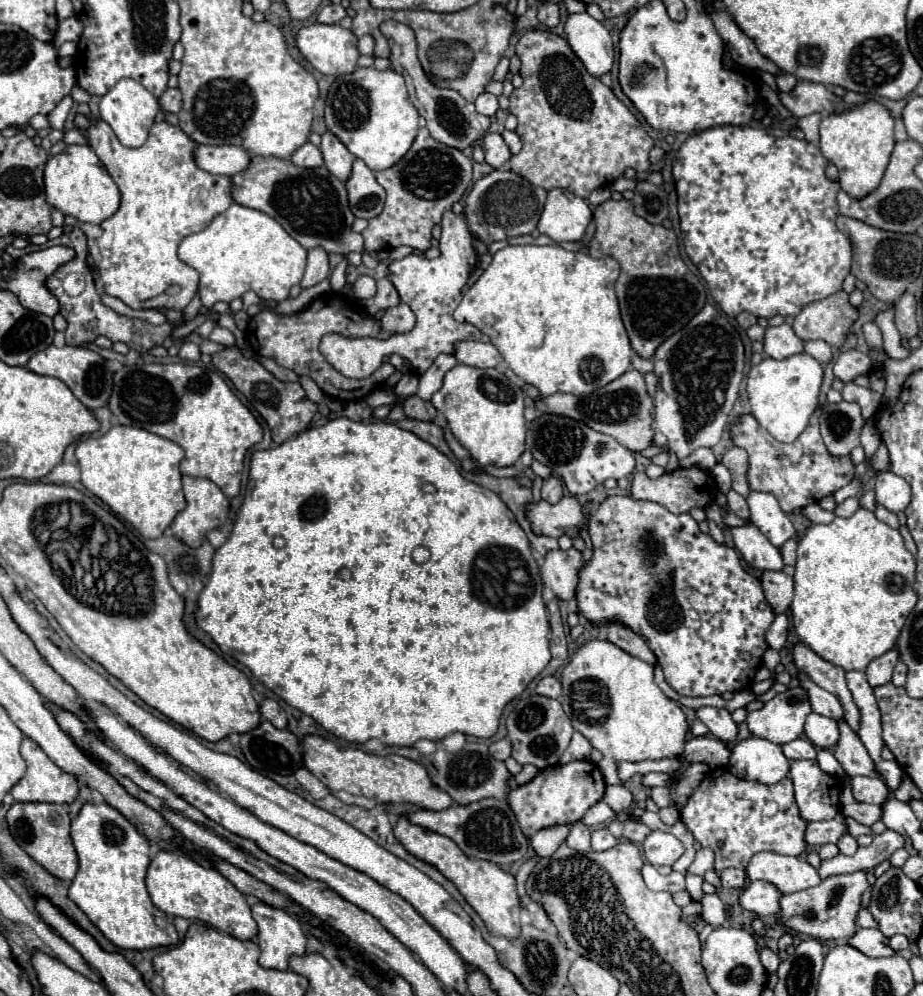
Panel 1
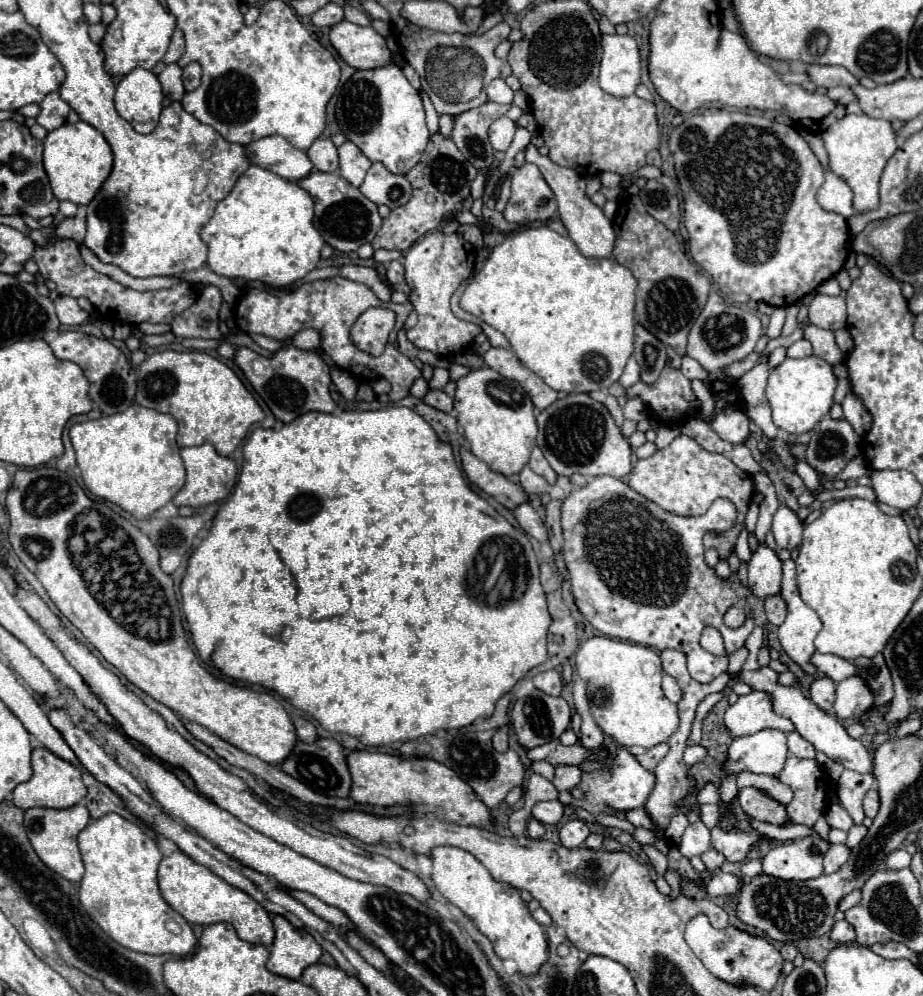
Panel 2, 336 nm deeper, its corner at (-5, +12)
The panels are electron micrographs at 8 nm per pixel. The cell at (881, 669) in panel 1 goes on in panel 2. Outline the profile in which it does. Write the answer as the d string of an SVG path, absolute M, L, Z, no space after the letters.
M854 675L838 683L834 711L840 721L858 719L870 707L872 707L872 691L864 685L860 677Z

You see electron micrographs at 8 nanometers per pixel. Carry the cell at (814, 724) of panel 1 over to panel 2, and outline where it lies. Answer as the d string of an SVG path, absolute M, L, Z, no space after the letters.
M816 677L816 681L810 685L810 699L824 709L826 713L832 713L832 705L834 705L834 691L836 691L836 683L830 677Z

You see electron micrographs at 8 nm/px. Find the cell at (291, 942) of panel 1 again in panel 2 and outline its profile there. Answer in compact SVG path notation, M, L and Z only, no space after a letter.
M276 915L274 917L276 939L270 947L268 969L276 975L288 979L300 979L302 971L308 965L314 965L322 957L322 947L314 941L310 933L294 927L288 919Z

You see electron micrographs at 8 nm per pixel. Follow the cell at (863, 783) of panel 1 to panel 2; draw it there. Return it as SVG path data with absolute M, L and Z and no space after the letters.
M844 769L838 783L836 783L838 801L850 813L850 817L856 825L862 825L862 821L864 821L862 797L872 787L872 783L874 783L872 773L856 773L856 771L850 771L850 769Z

